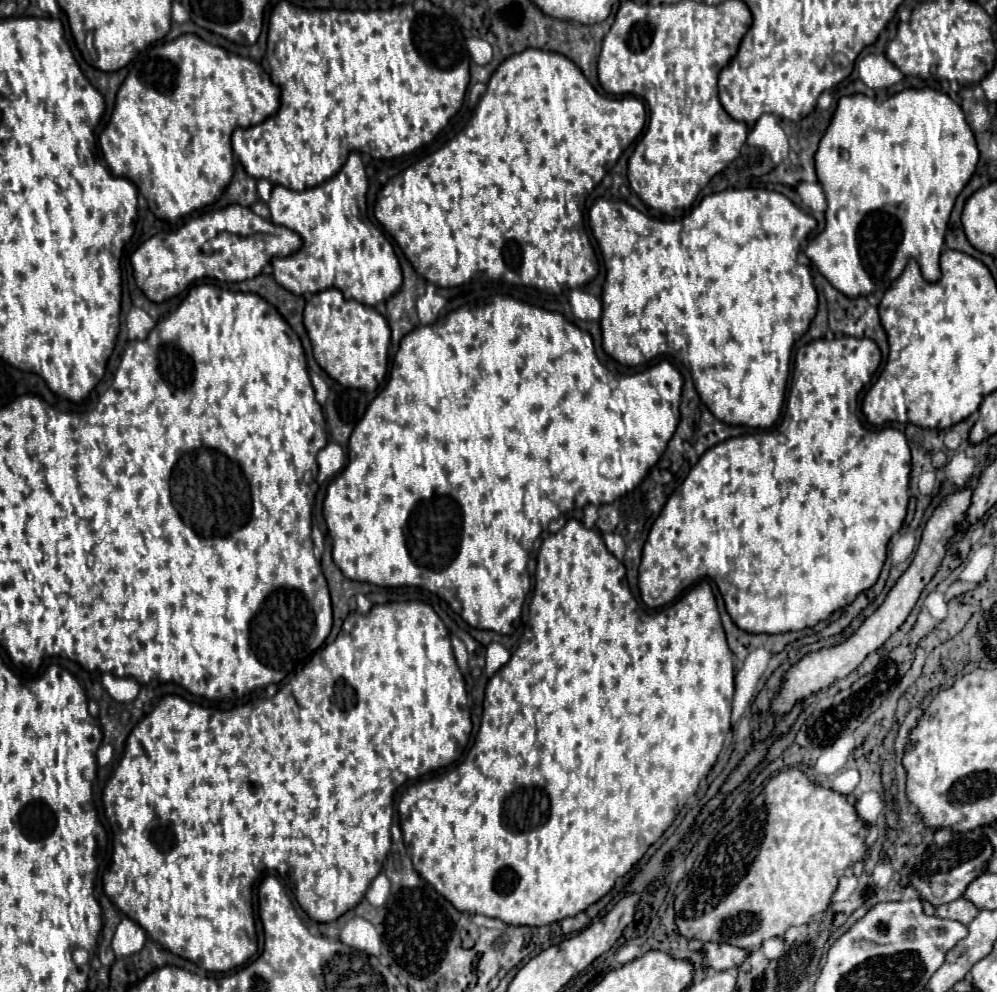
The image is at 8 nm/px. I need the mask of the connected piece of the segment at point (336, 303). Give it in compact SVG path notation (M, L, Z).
M337 288L307 298L305 328L313 344L317 364L341 386L373 392L385 380L391 330L387 320L357 300L345 300Z

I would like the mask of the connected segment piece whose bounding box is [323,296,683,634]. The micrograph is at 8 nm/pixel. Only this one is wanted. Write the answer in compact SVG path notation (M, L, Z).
M495 296L489 306L459 308L435 324L415 328L401 340L387 386L369 404L365 416L351 434L351 458L347 466L327 488L323 516L328 534L333 538L335 564L349 580L369 582L381 588L425 588L443 598L469 626L493 630L497 634L513 634L521 624L521 608L532 588L527 562L533 552L533 544L547 530L551 518L557 520L571 510L585 508L587 504L611 504L611 500L625 496L643 482L643 476L647 476L653 464L657 464L675 434L679 424L681 388L683 378L667 360L647 368L647 372L615 378L597 360L589 332L567 322L559 312L547 312L511 296Z

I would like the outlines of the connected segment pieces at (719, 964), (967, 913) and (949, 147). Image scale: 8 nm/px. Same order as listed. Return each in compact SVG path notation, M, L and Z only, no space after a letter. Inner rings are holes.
M705 944L705 954L707 954L707 968L711 970L729 970L733 966L739 966L745 962L749 956L747 950L735 948L731 944Z
M959 898L959 900L953 900L949 904L937 906L935 916L949 918L949 920L959 920L961 924L969 924L977 916L977 912L979 912L979 908L971 900Z
M933 88L903 90L881 104L863 94L843 96L815 154L817 178L829 204L827 226L805 248L805 256L845 296L885 292L903 274L911 258L919 260L927 282L937 282L949 216L957 196L971 180L977 160L979 150L963 110L943 92Z

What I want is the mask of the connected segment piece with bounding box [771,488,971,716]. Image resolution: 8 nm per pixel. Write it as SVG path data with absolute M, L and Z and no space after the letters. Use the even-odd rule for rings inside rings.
M967 488L967 490L961 490L961 492L955 492L955 494L947 496L935 508L933 516L929 518L929 522L927 522L927 526L923 530L921 544L919 544L919 548L915 552L915 558L913 558L911 566L903 572L903 576L891 588L891 592L887 594L883 606L873 616L869 616L849 640L845 640L843 644L837 644L833 648L823 648L819 652L807 654L801 662L797 662L795 666L789 668L789 672L785 674L785 680L783 680L783 688L781 688L779 696L773 700L773 706L771 706L777 716L789 712L797 700L803 700L803 698L807 698L807 696L831 686L833 682L845 678L849 672L853 672L867 658L867 654L879 650L885 644L885 640L905 622L905 618L909 616L909 612L917 604L921 590L927 586L927 582L937 572L937 568L939 568L939 564L941 564L941 560L945 556L947 544L955 536L955 526L965 518L965 510L969 508L969 498L971 498L971 490Z

